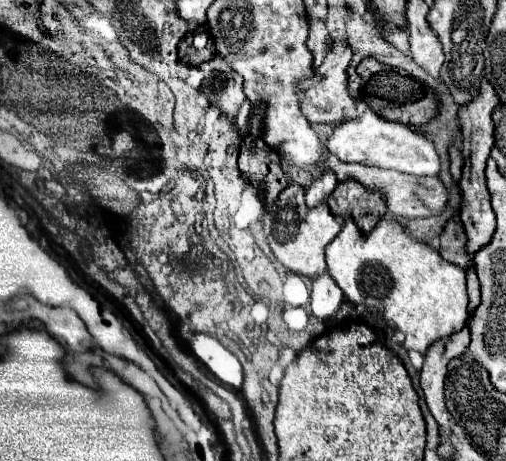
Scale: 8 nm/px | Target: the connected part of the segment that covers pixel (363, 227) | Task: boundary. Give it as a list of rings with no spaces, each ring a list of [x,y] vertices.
[[[338,183],[330,199],[326,199],[330,213],[340,219],[352,219],[362,233],[370,233],[386,215],[380,195],[362,189],[360,183]]]

